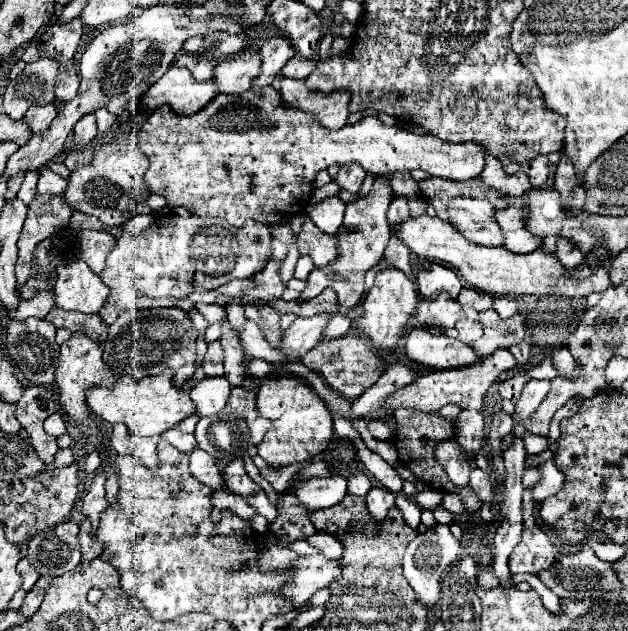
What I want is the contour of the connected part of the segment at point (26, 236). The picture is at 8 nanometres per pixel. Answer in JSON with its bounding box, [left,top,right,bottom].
[16,195,72,295]

